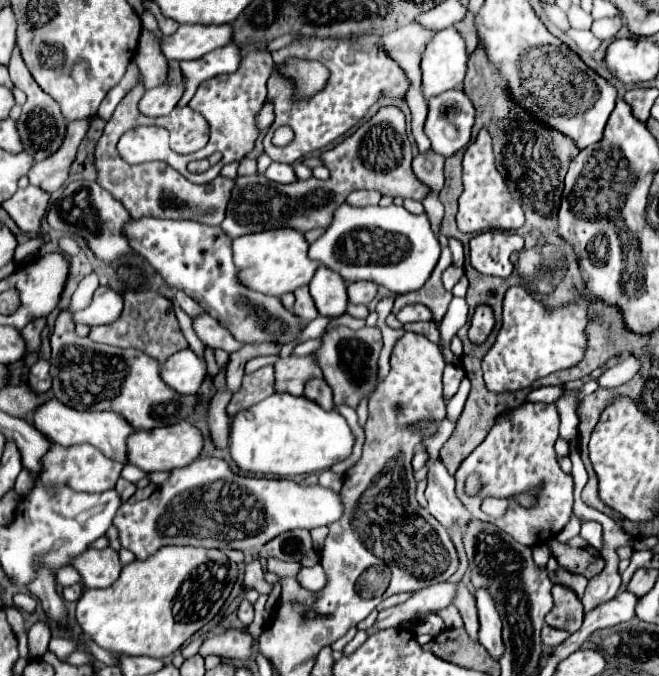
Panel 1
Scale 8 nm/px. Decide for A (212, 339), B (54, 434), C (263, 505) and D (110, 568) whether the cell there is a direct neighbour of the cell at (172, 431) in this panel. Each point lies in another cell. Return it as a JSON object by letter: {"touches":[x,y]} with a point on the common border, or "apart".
{"A":"apart","B":{"touches":[125,446]},"C":{"touches":[184,465]},"D":"apart"}

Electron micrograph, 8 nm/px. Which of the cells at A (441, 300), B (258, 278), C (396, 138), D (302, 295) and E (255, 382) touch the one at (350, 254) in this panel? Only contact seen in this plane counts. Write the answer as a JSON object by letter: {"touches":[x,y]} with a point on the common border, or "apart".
{"A":{"touches":[426,279]},"B":{"touches":[311,258]},"C":{"touches":[332,214]},"D":"apart","E":"apart"}

